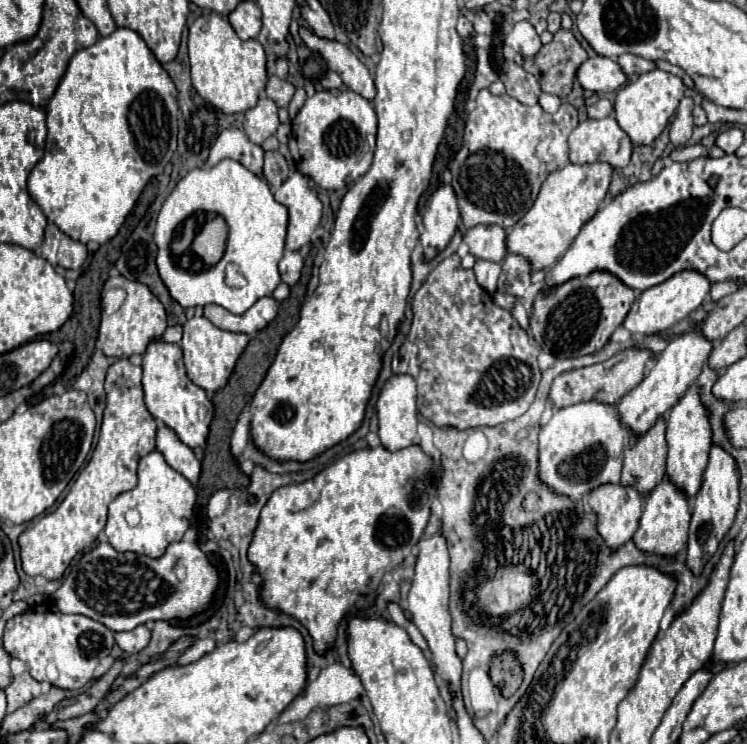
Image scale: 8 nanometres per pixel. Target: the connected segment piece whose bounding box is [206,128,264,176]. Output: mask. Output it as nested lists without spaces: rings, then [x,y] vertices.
[[[228,128],[222,130],[214,146],[210,148],[208,154],[208,166],[218,164],[224,158],[238,160],[244,168],[254,172],[256,176],[262,176],[262,160],[264,160],[264,150],[258,144],[252,144],[248,136],[238,130],[238,128]]]

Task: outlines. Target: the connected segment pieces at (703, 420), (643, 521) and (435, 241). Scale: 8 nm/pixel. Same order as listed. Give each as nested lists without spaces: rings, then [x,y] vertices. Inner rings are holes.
[[[692,386],[688,394],[684,394],[678,404],[666,414],[666,442],[668,442],[668,458],[666,458],[666,476],[678,484],[678,488],[686,488],[686,496],[696,496],[702,486],[702,472],[708,464],[710,452],[710,424],[708,410],[700,404],[698,388]]]
[[[668,478],[658,484],[644,502],[644,512],[640,518],[638,532],[634,534],[634,544],[638,550],[656,556],[676,556],[686,548],[688,540],[688,524],[690,524],[690,502],[682,490],[678,490]]]
[[[440,186],[428,202],[424,212],[424,232],[420,234],[420,244],[424,250],[424,260],[430,262],[440,254],[452,240],[458,228],[460,212],[452,186]]]

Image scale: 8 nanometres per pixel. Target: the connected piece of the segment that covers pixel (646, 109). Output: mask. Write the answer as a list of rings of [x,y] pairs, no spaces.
[[[652,70],[642,74],[636,82],[628,82],[624,84],[614,100],[614,114],[616,114],[616,122],[620,124],[620,128],[630,136],[630,140],[634,144],[640,146],[648,146],[652,144],[662,130],[666,128],[666,124],[670,122],[670,118],[674,116],[678,102],[684,96],[684,84],[678,76],[664,72],[664,70]]]

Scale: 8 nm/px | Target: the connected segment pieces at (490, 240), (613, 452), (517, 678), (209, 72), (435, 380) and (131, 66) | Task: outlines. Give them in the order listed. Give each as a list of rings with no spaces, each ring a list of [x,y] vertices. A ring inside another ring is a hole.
[[[480,224],[464,234],[464,242],[470,248],[470,254],[476,258],[502,262],[506,252],[506,230],[496,224]]]
[[[580,402],[568,408],[560,408],[554,412],[552,420],[540,430],[540,444],[538,444],[538,478],[552,488],[560,496],[568,496],[574,502],[580,502],[586,492],[602,486],[602,484],[616,484],[620,482],[622,472],[622,454],[626,444],[626,430],[618,420],[616,406],[600,404],[600,402]]]
[[[504,652],[500,656],[494,658],[492,662],[492,670],[490,670],[490,676],[496,684],[502,686],[504,694],[510,696],[516,692],[516,688],[520,686],[522,682],[522,668],[520,664],[516,662],[514,654],[512,652]]]
[[[206,12],[190,26],[188,52],[192,86],[214,108],[222,110],[224,114],[236,114],[250,110],[258,102],[258,96],[268,82],[266,52],[258,40],[240,40],[224,16]]]
[[[452,254],[448,256],[446,260],[442,260],[426,278],[426,282],[422,284],[422,288],[414,294],[412,298],[412,312],[414,312],[414,320],[412,320],[412,328],[410,328],[410,334],[406,336],[404,344],[400,346],[400,350],[394,354],[392,358],[392,372],[394,374],[410,374],[416,384],[418,384],[418,412],[430,420],[434,426],[438,428],[446,428],[446,426],[452,426],[452,428],[458,428],[458,430],[468,430],[468,428],[484,428],[484,426],[498,426],[498,424],[504,424],[508,420],[516,420],[518,416],[522,416],[528,406],[532,404],[534,396],[536,396],[536,390],[538,390],[538,384],[540,381],[540,368],[538,368],[538,348],[530,342],[528,334],[518,326],[518,322],[512,318],[510,312],[502,310],[500,306],[494,304],[492,296],[482,290],[476,282],[476,276],[472,270],[464,270],[462,264],[460,264],[460,256],[458,254]]]
[[[116,28],[110,36],[100,38],[96,44],[92,44],[90,48],[82,48],[78,50],[66,68],[66,74],[62,78],[62,82],[58,84],[52,100],[49,100],[45,109],[46,124],[48,129],[48,138],[46,138],[46,146],[44,146],[44,156],[42,160],[32,168],[30,176],[28,176],[28,192],[32,196],[32,200],[42,208],[44,216],[48,218],[48,222],[54,222],[64,234],[68,234],[72,240],[78,240],[82,244],[94,240],[98,244],[108,242],[110,238],[116,236],[118,228],[122,226],[122,222],[126,220],[126,216],[130,214],[130,210],[134,208],[142,188],[148,184],[148,180],[156,174],[160,174],[164,170],[164,166],[170,162],[174,150],[176,150],[176,116],[178,116],[178,104],[176,104],[176,86],[170,80],[168,72],[160,66],[160,62],[154,58],[154,54],[150,52],[150,48],[144,44],[144,40],[138,36],[138,32],[130,30],[130,28]]]

